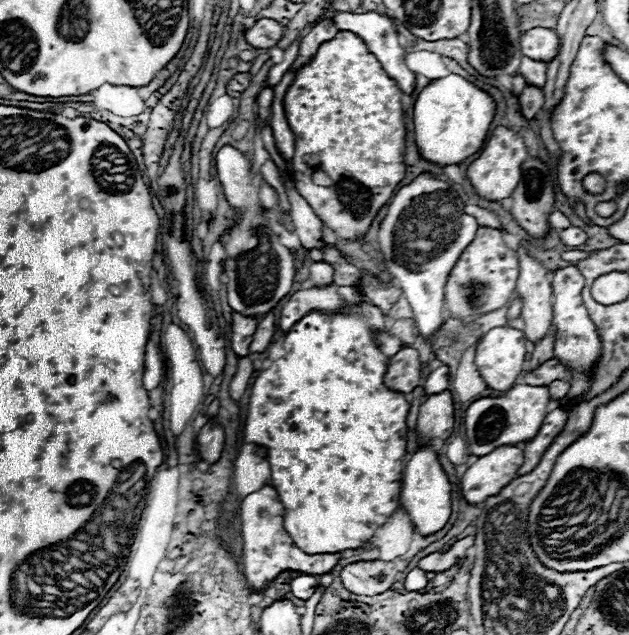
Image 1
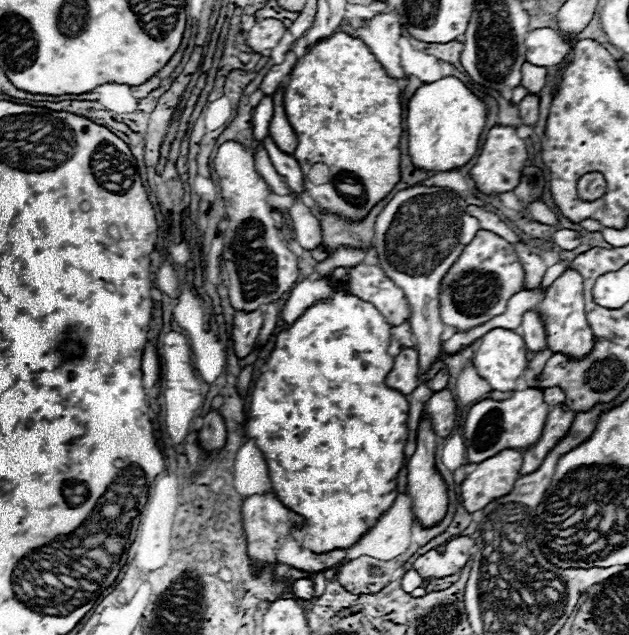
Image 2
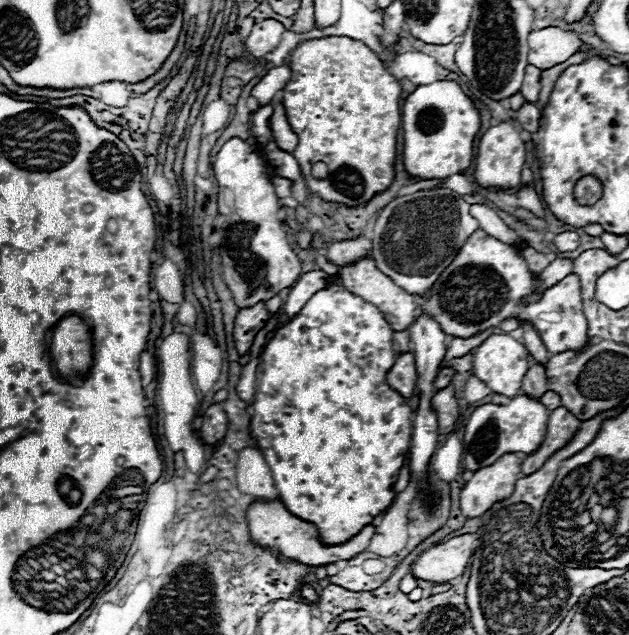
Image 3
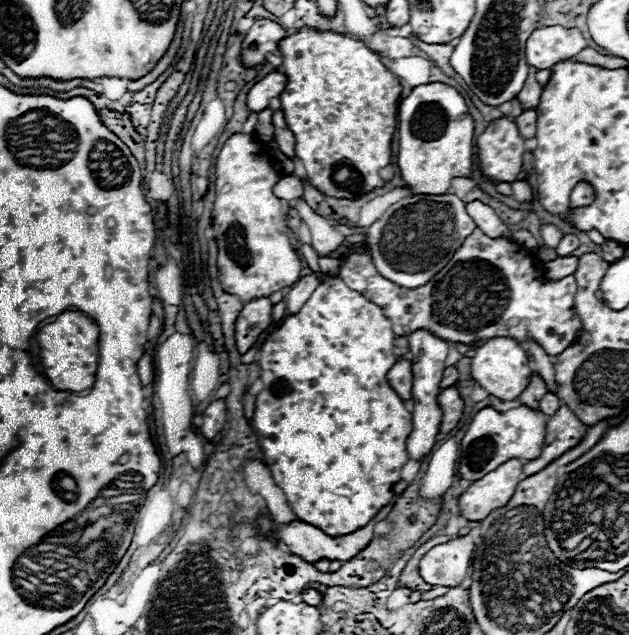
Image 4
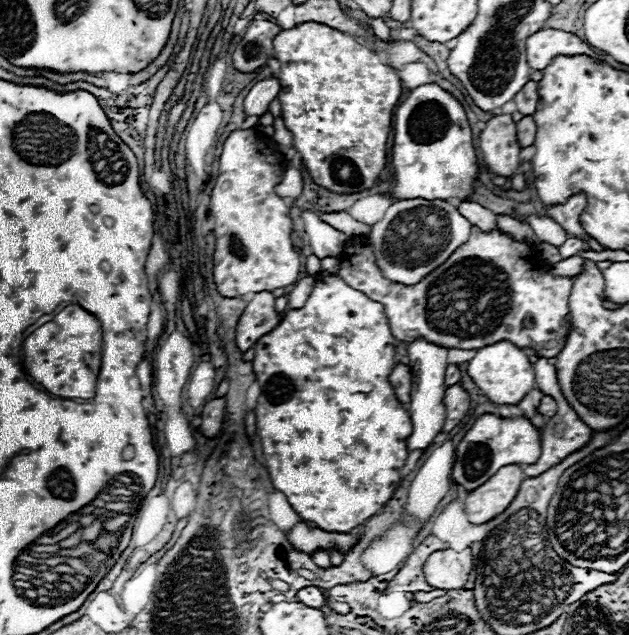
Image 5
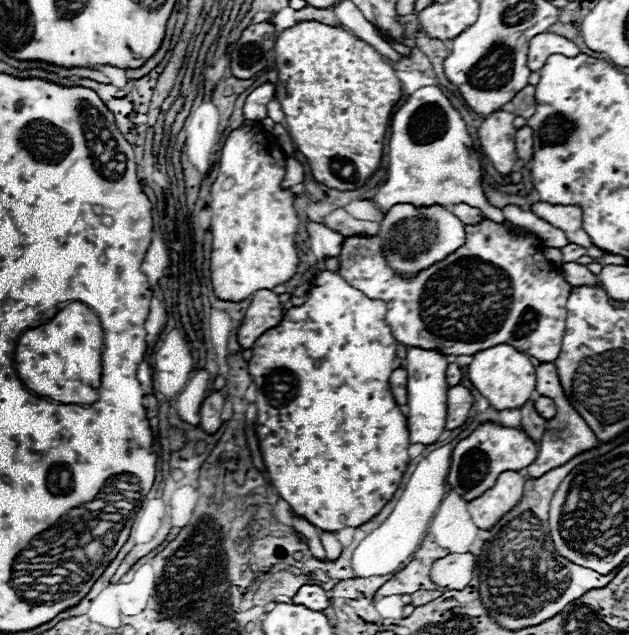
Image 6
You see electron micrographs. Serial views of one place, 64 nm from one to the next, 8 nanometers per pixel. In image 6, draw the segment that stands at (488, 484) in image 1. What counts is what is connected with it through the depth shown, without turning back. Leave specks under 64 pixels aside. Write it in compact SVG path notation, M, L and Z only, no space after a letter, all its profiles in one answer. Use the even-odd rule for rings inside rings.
M502 472L490 490L468 504L468 514L480 530L490 530L498 524L504 512L510 512L520 502L522 494L524 478L520 476L520 472Z

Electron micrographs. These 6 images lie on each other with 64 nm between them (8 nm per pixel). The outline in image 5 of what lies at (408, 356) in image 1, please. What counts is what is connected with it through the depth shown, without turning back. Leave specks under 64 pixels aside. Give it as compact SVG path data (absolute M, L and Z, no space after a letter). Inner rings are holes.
M396 364L394 370L390 372L388 380L392 384L392 390L394 390L396 398L402 404L408 404L410 402L410 368L404 366L404 364Z

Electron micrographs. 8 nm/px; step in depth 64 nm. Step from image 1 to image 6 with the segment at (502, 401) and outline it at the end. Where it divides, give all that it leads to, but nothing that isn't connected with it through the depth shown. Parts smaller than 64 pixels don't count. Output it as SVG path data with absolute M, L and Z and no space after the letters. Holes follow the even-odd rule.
M488 422L456 444L446 482L450 490L454 490L460 498L470 502L476 496L482 496L488 488L492 488L500 472L506 472L506 470L518 472L528 464L532 464L536 460L536 454L538 454L538 446L520 428L514 430L514 428L504 428Z

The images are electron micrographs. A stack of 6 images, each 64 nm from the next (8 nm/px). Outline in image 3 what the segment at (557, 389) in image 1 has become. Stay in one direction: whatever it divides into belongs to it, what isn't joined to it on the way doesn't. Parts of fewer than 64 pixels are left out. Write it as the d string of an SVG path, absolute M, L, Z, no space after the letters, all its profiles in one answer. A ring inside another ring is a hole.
M548 390L548 392L544 392L542 394L542 398L540 398L540 402L552 412L552 410L556 410L558 406L562 406L562 402L560 402L560 396L554 392L554 390Z

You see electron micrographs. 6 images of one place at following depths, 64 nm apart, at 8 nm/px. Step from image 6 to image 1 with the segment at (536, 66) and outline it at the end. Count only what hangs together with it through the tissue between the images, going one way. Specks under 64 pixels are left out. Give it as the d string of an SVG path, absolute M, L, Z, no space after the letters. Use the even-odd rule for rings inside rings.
M532 28L520 38L522 54L536 62L552 62L560 50L560 40L556 30L550 28Z

